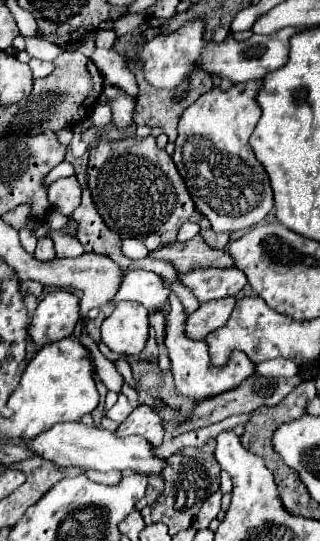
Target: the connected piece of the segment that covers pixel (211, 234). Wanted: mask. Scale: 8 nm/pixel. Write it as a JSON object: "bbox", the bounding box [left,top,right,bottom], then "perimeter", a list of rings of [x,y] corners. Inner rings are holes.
{"bbox":[204,220,230,248],"perimeter":[[[206,220],[206,236],[204,236],[206,240],[204,242],[208,246],[212,246],[212,248],[224,248],[228,244],[228,236],[230,234],[218,234],[218,232],[214,232],[212,226],[210,226],[210,222]]]}

